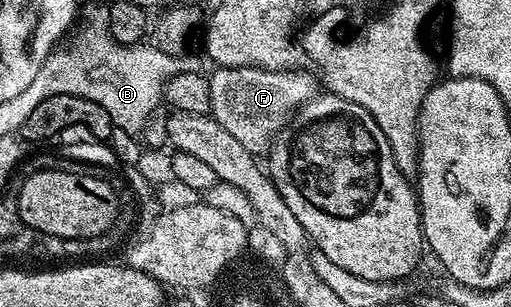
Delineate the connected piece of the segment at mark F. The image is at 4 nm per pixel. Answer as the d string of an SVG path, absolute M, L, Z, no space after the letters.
M216 67L213 72L208 80L212 118L257 157L271 152L274 140L289 126L300 107L318 94L316 79L312 76L315 74L308 69L271 71L265 67Z

